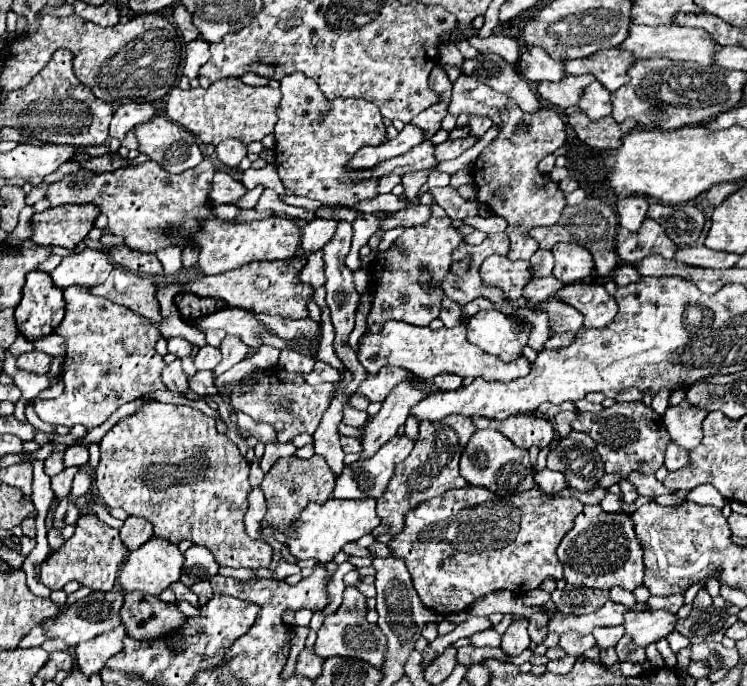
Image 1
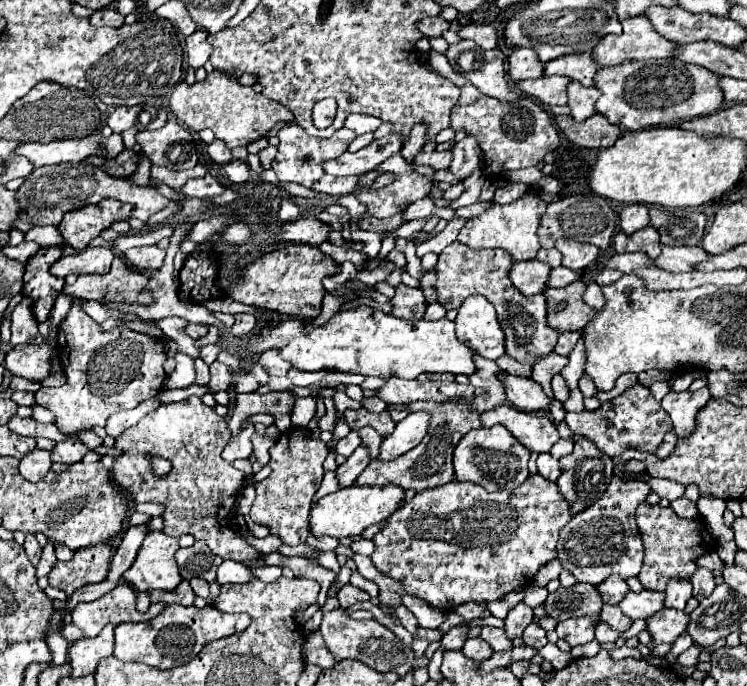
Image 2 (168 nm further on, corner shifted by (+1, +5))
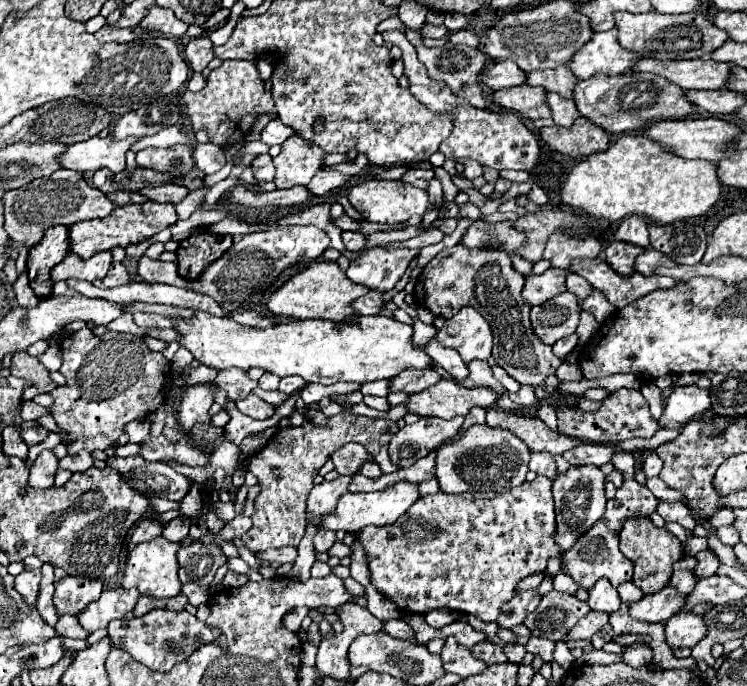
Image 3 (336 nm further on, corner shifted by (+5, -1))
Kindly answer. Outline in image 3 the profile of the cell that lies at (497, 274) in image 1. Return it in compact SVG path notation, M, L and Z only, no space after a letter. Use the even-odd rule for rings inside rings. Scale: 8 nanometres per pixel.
M549 268L545 274L529 274L525 278L525 288L523 288L523 298L529 304L545 304L553 300L557 294L563 294L567 290L565 286L565 270L555 270Z

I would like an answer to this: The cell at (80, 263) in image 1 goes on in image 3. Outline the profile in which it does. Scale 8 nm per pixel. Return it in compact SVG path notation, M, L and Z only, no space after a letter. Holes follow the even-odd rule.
M69 252L51 272L51 278L55 282L59 280L69 280L69 278L75 278L75 280L85 280L85 282L93 282L97 278L103 278L105 272L109 270L109 264L113 262L111 258L111 252L101 252L101 254L95 254L87 260L79 258L77 254Z

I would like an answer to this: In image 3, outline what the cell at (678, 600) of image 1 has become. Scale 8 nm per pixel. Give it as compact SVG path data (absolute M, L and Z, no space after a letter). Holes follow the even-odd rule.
M677 570L673 572L673 578L669 584L673 584L675 588L681 588L681 592L691 592L697 584L697 576L693 570Z

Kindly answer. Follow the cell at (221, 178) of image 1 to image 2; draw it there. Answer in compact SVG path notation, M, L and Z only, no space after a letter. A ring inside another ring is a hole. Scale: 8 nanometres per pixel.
M205 174L203 178L189 180L187 186L183 186L183 192L187 196L197 196L197 198L215 198L225 192L225 186L211 174Z

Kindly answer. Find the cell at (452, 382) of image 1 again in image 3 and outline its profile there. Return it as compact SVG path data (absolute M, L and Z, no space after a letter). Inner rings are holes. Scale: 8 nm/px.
M411 368L404 370L393 378L391 382L391 390L403 390L407 394L415 394L421 392L440 381L442 377L436 369L428 368L425 370L411 370Z

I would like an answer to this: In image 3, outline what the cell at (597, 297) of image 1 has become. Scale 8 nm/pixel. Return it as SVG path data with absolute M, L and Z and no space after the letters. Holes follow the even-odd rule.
M571 292L549 300L543 306L531 306L531 326L535 336L545 344L555 344L563 336L569 336L579 326L581 306Z

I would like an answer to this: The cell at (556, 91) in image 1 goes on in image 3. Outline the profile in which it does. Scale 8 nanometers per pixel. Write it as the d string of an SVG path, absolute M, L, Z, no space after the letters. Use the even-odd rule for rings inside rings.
M513 86L493 92L493 102L505 110L513 110L529 120L549 118L549 106L545 104L545 90L533 86Z

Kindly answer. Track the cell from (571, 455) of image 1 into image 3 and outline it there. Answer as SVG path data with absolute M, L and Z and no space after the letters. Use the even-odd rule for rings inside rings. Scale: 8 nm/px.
M585 466L585 468L569 468L569 472L557 476L553 480L553 496L555 496L555 544L559 546L561 554L573 548L577 538L585 534L605 512L605 474L599 468Z

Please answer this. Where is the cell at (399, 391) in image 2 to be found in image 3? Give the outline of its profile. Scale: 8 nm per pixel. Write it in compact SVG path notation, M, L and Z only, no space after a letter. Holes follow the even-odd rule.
M441 380L435 386L411 394L409 396L409 412L419 416L437 416L437 418L453 418L453 416L465 416L473 406L489 408L497 402L499 394L491 388L463 388L455 384L453 380ZM443 382L447 386L443 388Z

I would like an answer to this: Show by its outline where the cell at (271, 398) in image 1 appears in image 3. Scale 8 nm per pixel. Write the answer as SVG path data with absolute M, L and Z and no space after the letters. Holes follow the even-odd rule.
M249 394L247 398L237 400L235 404L237 404L237 410L239 410L241 414L245 414L245 416L249 416L249 418L255 418L255 420L265 420L265 418L273 416L273 412L275 412L275 406L263 402L263 400L257 398L255 394Z

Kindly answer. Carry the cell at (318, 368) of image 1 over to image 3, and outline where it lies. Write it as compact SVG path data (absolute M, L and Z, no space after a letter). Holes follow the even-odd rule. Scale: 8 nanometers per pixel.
M285 376L279 382L279 390L285 394L293 394L297 388L301 388L305 384L305 380L301 380L299 376Z

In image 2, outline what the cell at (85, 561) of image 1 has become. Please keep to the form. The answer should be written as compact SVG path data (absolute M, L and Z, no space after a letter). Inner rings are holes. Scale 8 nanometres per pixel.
M111 542L79 548L75 550L73 560L57 562L53 566L53 570L47 574L49 584L53 588L61 588L67 594L71 594L73 590L85 584L103 582L109 572L111 556L113 556Z

